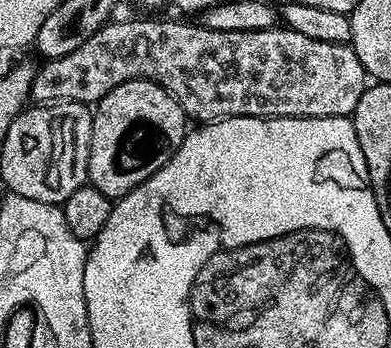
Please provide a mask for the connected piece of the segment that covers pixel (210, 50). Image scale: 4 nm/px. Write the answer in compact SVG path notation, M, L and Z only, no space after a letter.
M135 18L132 22L118 22L118 20L112 20L107 25L101 27L97 32L93 32L93 36L89 36L89 40L85 40L85 44L81 44L81 48L76 48L75 51L69 52L69 56L61 56L60 58L48 58L42 65L36 69L35 79L31 81L31 96L30 101L35 104L54 104L56 102L81 102L84 104L97 104L103 97L106 96L113 88L117 88L121 84L125 84L129 80L134 78L148 78L151 82L155 82L158 86L163 86L168 90L171 95L177 100L177 104L181 104L184 114L188 119L194 120L199 124L206 124L209 122L217 122L221 118L346 118L354 115L357 108L357 100L361 100L363 91L365 89L365 71L361 60L357 56L357 52L350 44L333 44L332 42L326 42L325 40L313 40L309 36L301 36L301 32L293 32L292 30L284 28L282 25L276 24L269 27L268 30L262 30L261 32L217 32L216 30L210 30L208 26L202 24L196 24L194 26L191 20L183 20L187 22L158 22L155 18Z

